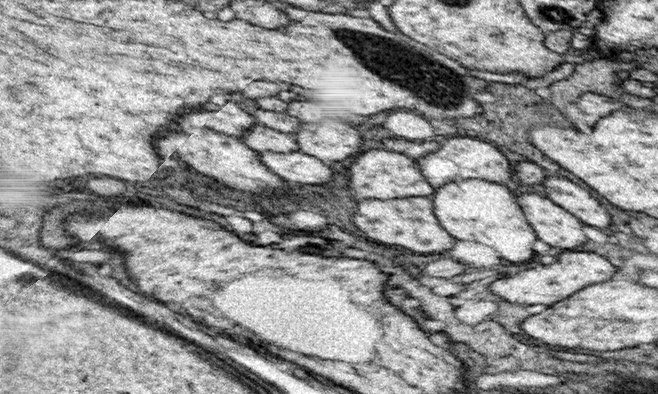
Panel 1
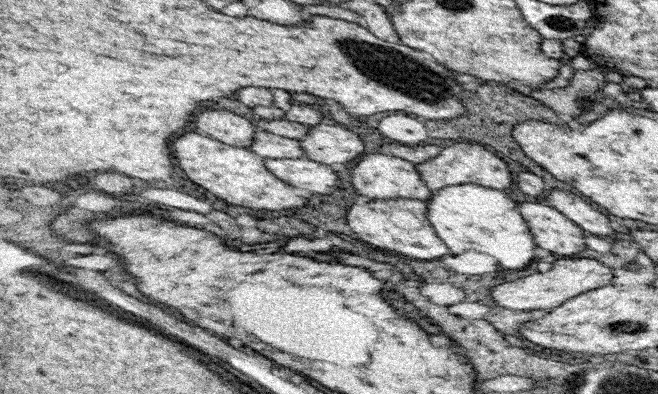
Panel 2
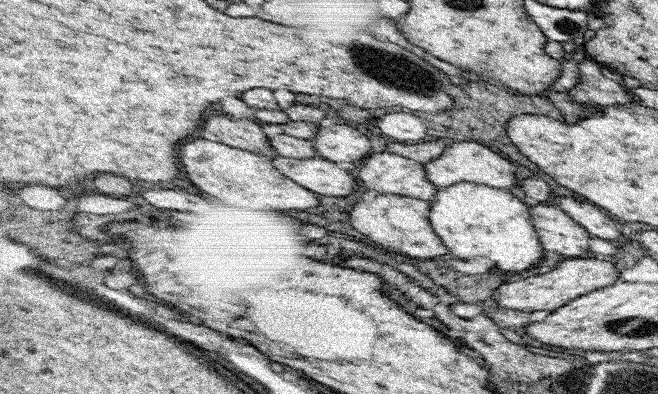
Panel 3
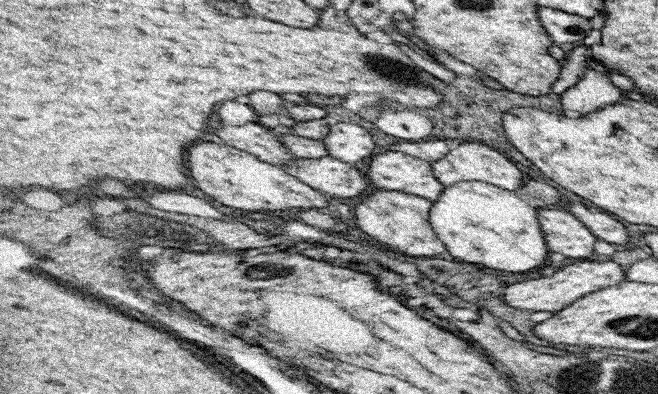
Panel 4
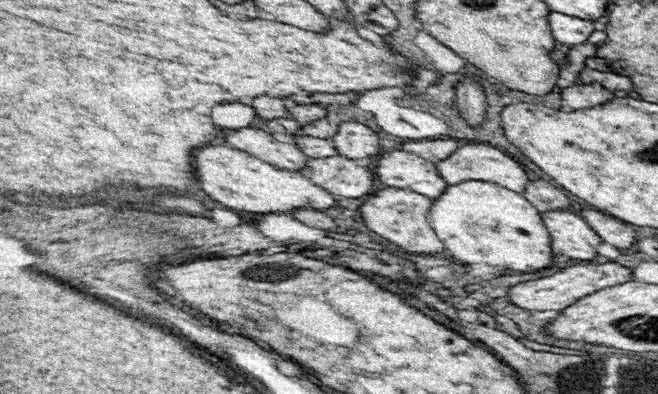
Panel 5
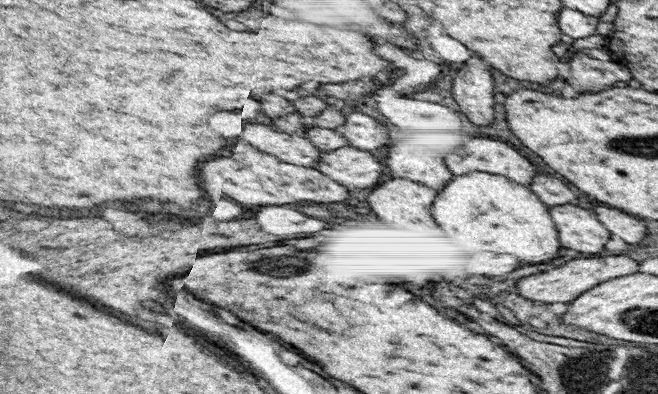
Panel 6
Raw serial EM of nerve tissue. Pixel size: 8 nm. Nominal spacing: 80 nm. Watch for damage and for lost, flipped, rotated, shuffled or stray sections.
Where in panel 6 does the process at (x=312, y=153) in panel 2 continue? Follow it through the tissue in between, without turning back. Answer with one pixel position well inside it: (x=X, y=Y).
(x=364, y=133)

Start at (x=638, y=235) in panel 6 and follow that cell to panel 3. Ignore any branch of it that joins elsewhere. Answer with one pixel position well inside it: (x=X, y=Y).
(x=600, y=225)

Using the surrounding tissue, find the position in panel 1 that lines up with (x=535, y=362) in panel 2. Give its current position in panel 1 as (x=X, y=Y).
(x=541, y=357)

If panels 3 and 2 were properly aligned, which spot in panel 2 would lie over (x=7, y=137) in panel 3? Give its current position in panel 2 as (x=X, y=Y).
(x=7, y=137)

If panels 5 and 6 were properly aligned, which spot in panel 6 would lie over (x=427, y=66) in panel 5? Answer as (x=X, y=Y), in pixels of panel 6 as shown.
(x=429, y=58)

